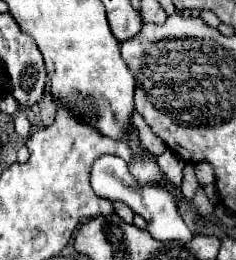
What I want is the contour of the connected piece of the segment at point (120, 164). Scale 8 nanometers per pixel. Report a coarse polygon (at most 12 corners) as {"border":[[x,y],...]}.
{"border":[[117,155],[91,165],[91,189],[127,203],[155,239],[193,237],[175,197],[141,183]]}

